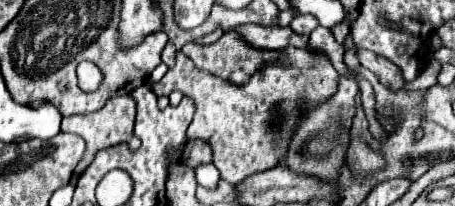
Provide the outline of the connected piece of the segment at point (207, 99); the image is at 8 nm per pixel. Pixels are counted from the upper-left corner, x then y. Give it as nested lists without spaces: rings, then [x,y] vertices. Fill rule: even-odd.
[[[284,48],[280,50],[278,60],[252,74],[246,84],[234,84],[198,70],[190,58],[178,50],[176,66],[170,68],[162,80],[146,84],[156,96],[170,96],[170,92],[178,90],[194,100],[196,112],[186,133],[188,141],[202,138],[210,142],[214,150],[214,164],[218,166],[222,180],[238,184],[254,172],[276,166],[286,152],[292,130],[298,126],[298,116],[304,113],[300,100],[312,106],[324,101],[326,96],[332,96],[338,86],[338,72],[328,58],[314,58],[314,54],[300,48]],[[278,112],[286,114],[286,122],[278,124],[274,121]],[[278,138],[284,142],[278,142]]]

